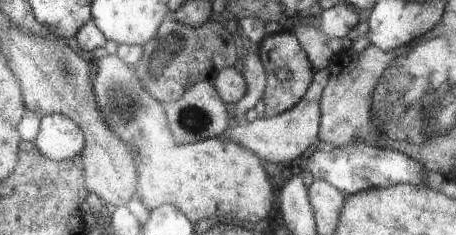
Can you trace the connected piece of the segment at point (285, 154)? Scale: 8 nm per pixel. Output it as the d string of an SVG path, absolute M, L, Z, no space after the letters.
M328 68L315 71L306 94L291 109L273 117L257 118L253 122L244 120L243 122L233 123L226 130L225 134L218 138L228 139L229 141L244 145L258 158L264 158L268 162L290 163L302 155L306 148L310 148L318 139L319 122L321 119L321 94L327 85L328 78Z

